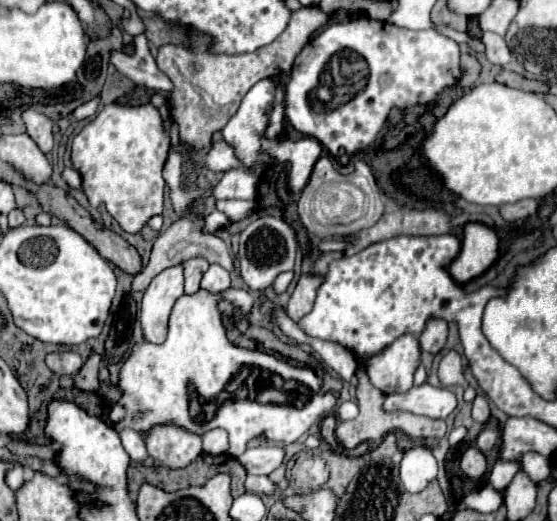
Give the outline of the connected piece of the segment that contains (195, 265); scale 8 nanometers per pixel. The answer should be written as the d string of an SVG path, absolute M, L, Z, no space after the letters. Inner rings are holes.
M193 257L191 261L185 261L183 267L185 267L185 291L195 293L199 289L201 275L207 271L209 263L203 257Z

